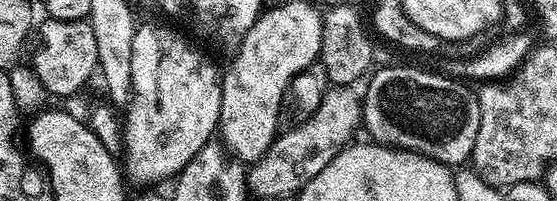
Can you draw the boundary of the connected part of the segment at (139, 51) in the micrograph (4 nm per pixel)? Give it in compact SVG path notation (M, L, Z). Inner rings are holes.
M142 21L132 41L133 95L127 108L129 119L123 122L123 162L125 158L126 167L137 162L127 170L128 177L137 182L157 182L180 174L191 156L219 130L222 75L188 37L169 26Z

